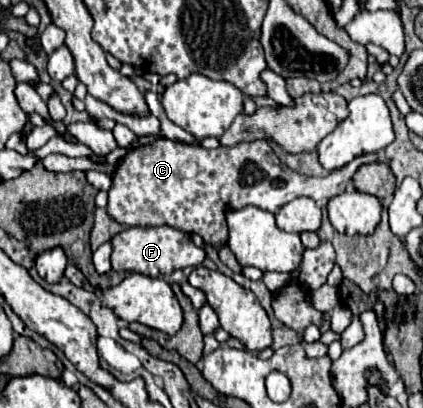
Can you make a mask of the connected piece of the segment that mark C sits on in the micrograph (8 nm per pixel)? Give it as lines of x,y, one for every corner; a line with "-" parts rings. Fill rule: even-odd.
159,138
151,144
145,144
145,146
139,146
135,150
127,152
119,160
119,164
111,176
113,184
107,192
109,194
107,214
111,216
111,220
115,220
123,226
163,226
163,224
167,224
171,228
177,228
177,230
183,230
189,234
199,234
205,240
205,244
219,250
219,248
227,246
225,214
229,210
241,210
251,204
251,206
257,206
271,214
277,214
281,206
285,206
287,202
291,202
297,196
309,196
321,204
321,202
329,200
331,196
345,192
345,186
349,184
349,180
353,178
357,168
361,164
369,164
375,160
377,160
375,154
367,154
367,156
355,158
341,170
333,170
325,178
309,178
309,176
303,176
303,174
291,170
281,160
277,160
277,154
271,150
267,140
249,140
249,142
235,144
235,146
219,146
219,148
209,150
203,146
189,146
183,142

